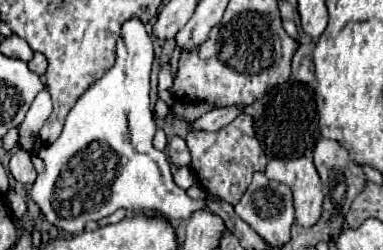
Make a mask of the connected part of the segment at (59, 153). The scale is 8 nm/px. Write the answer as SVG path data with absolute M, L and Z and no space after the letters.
M137 16L129 18L121 26L121 38L117 40L117 62L115 66L99 78L71 108L61 136L39 150L39 156L45 160L45 172L37 176L31 186L29 196L39 204L45 218L57 228L77 234L83 232L85 224L91 220L101 220L111 216L115 210L125 208L129 212L157 210L167 216L167 220L187 220L195 210L207 208L205 200L191 200L185 190L173 182L171 164L165 152L153 148L155 120L149 104L149 74L153 66L153 42Z

